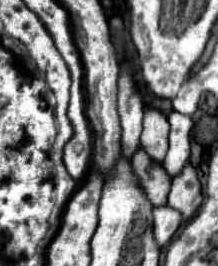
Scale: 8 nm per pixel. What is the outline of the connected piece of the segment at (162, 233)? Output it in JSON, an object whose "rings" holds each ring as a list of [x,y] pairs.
{"rings":[[[163,204],[153,210],[153,218],[155,218],[155,238],[157,238],[159,246],[167,246],[173,240],[173,236],[177,234],[177,230],[181,228],[183,214],[179,210]]]}

